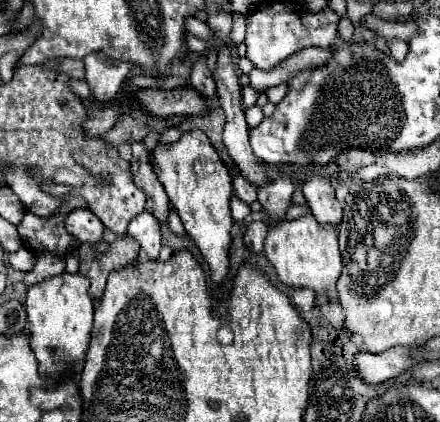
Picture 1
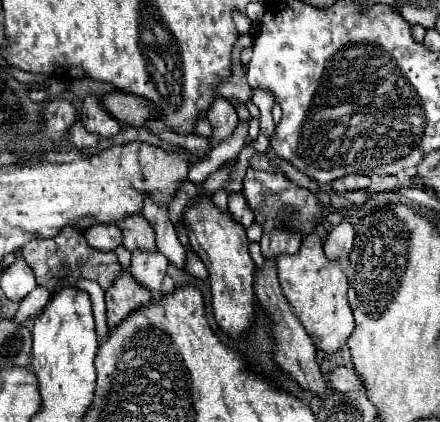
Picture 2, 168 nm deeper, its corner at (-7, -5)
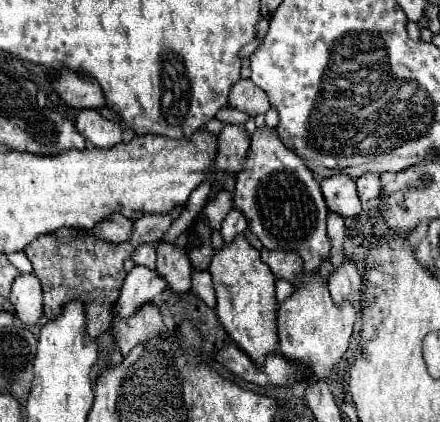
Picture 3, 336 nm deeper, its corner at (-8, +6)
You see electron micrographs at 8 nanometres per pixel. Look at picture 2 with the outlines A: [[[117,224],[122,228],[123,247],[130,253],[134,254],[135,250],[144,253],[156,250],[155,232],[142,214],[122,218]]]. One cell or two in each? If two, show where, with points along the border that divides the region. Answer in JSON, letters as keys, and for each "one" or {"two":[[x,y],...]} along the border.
{"A":"one"}

